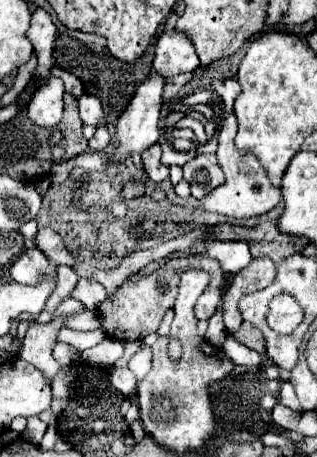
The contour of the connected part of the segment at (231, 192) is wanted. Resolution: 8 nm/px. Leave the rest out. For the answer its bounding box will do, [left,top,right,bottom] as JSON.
[199,114,281,220]

